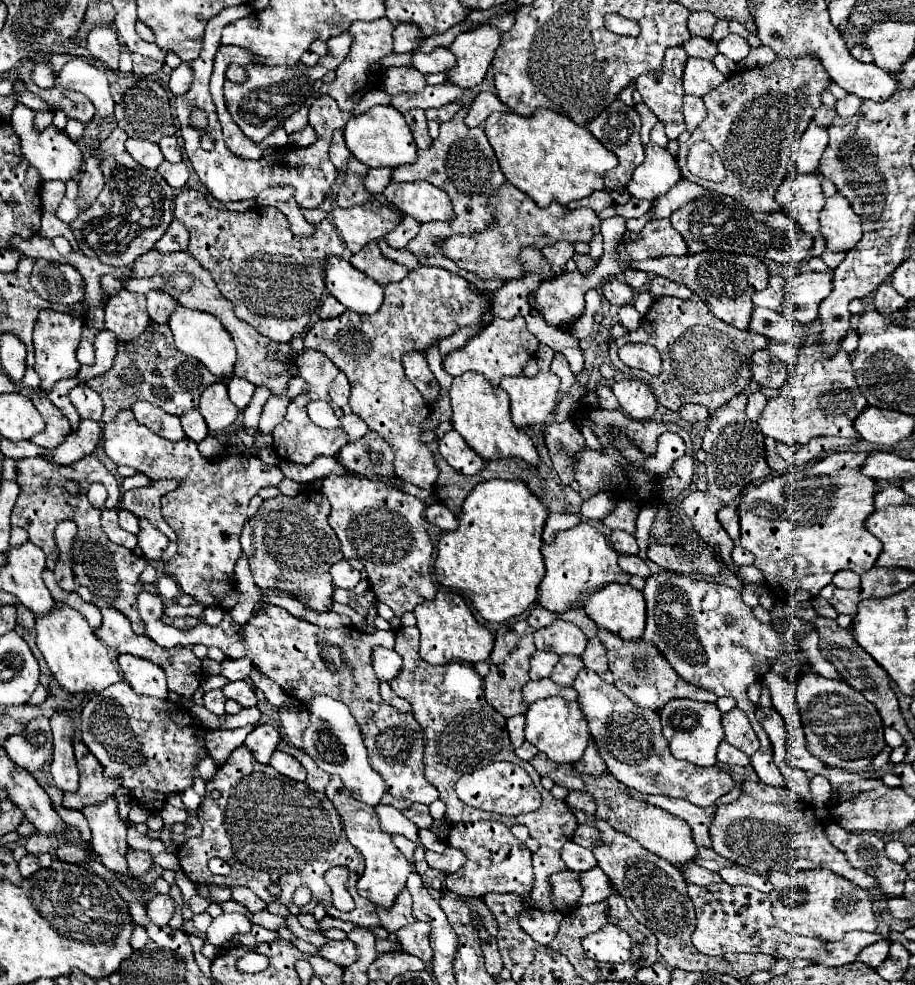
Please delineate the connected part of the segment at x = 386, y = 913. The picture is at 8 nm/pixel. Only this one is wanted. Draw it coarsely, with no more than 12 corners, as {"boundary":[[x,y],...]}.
{"boundary":[[407,888],[391,910],[377,910],[387,932],[417,922]]}

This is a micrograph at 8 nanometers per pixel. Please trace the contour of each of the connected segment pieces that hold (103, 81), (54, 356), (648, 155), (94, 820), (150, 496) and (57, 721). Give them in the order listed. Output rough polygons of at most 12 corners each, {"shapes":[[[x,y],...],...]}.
{"shapes":[[[73,58],[57,82],[85,94],[103,122],[115,102],[105,72]],[[41,310],[35,372],[41,390],[77,376],[83,318]],[[643,102],[645,159],[633,172],[627,192],[653,202],[671,190],[681,174],[669,150],[651,144],[657,116]],[[115,798],[87,806],[91,848],[103,866],[135,882],[125,860],[127,826]],[[157,480],[125,492],[121,506],[147,518],[157,530],[173,532],[161,516],[161,498],[179,488]],[[51,718],[51,776],[61,792],[77,792],[79,772],[71,746],[73,720]]]}

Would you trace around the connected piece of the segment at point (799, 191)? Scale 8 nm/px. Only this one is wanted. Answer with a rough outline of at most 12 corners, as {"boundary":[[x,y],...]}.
{"boundary":[[789,172],[775,192],[781,208],[813,234],[823,254],[819,174]]}

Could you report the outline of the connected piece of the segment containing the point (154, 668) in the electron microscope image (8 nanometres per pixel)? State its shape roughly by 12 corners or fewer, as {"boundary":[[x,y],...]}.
{"boundary":[[131,654],[117,656],[123,678],[141,696],[165,700],[161,666]]}

